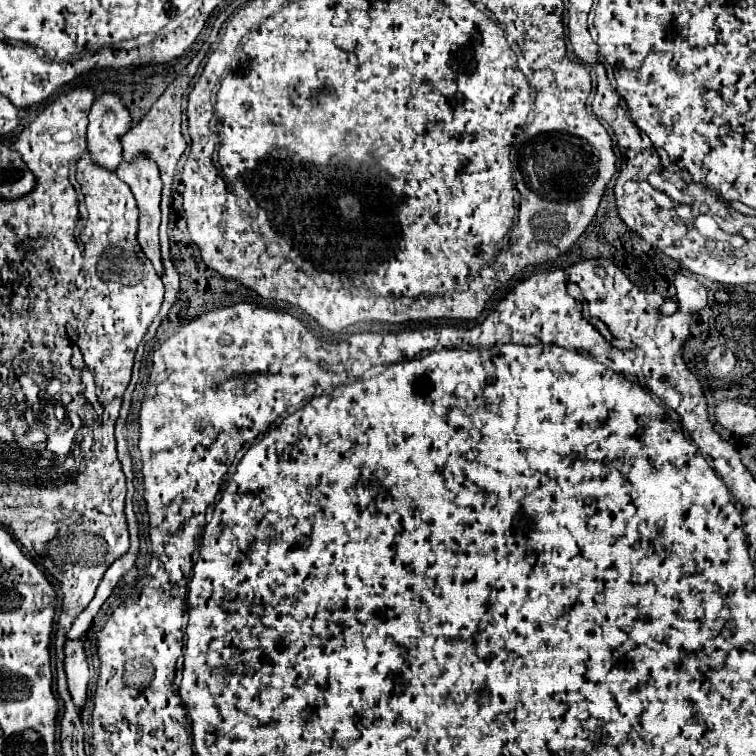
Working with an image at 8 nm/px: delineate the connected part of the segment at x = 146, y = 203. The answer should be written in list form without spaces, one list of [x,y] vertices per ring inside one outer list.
[[[139,153],[135,155],[135,159],[131,159],[129,163],[123,159],[117,167],[117,175],[119,179],[123,179],[131,191],[135,193],[137,205],[139,205],[139,231],[137,231],[137,241],[143,249],[143,253],[151,259],[155,271],[159,275],[165,273],[165,267],[161,263],[161,249],[159,249],[159,223],[161,223],[161,177],[159,177],[159,167],[157,163],[147,155],[147,153]]]

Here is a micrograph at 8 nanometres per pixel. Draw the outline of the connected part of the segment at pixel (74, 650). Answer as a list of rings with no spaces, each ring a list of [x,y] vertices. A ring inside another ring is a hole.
[[[69,639],[65,643],[67,683],[77,707],[83,707],[87,697],[87,685],[89,685],[89,663],[83,645],[85,645],[83,639]]]

